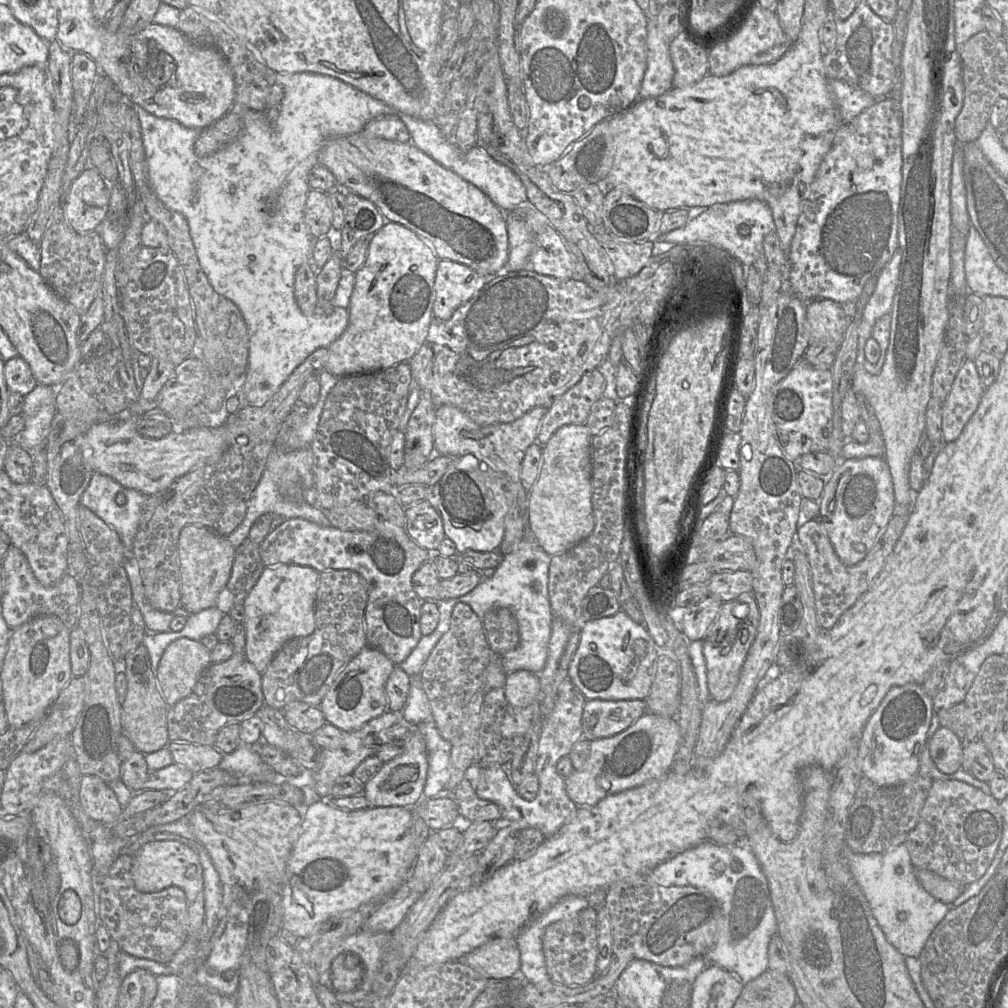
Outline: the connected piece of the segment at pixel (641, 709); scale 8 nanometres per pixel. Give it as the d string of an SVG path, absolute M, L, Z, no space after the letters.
M586 700L581 719L583 738L593 741L614 736L646 712L644 700Z

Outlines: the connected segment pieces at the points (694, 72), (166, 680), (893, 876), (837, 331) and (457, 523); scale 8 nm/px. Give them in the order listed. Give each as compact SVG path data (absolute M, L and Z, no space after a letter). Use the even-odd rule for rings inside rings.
M682 31L668 43L674 67L673 88L684 88L709 74L708 51L692 42Z
M189 638L173 641L158 666L157 682L169 707L186 698L204 671L212 664L211 652Z
M905 843L882 853L872 854L854 853L844 846L844 856L879 927L887 940L904 957L919 958L931 933L947 912L977 895L998 869L991 867L987 874L985 872L978 880L965 886L961 895L952 903L943 903L932 897L917 881L916 869L911 863ZM900 912L906 914L902 920L898 917Z
M831 299L805 303L809 345L814 342L834 342L840 347L850 322L843 305Z
M472 454L453 457L444 475L433 485L426 487L425 500L439 513L445 537L451 539L457 553L467 550L494 551L498 550L504 535L504 518L512 502L510 480L487 463L478 460Z

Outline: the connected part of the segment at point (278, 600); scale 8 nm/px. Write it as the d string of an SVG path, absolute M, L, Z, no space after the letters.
M282 564L265 567L256 585L244 600L243 625L246 659L263 673L277 652L290 640L315 630L315 601L319 572L309 566Z

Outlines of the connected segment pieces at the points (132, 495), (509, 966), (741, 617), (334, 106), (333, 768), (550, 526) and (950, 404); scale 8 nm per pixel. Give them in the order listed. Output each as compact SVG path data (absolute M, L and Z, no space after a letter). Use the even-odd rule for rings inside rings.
M94 472L88 487L81 495L80 504L89 508L118 533L123 544L125 559L128 560L134 558L133 542L140 525L142 515L145 513L145 503L148 499L148 495L134 489L125 488L110 476ZM118 493L123 493L125 495L126 503L124 505L117 504L116 495Z
M495 938L459 958L459 961L488 980L518 976L520 953L516 938Z
M743 593L736 599L721 604L714 623L702 639L711 699L725 701L731 696L747 653L755 640L758 624L759 610L752 593Z
M269 72L269 78L272 83L278 83L284 88L284 97L281 101L280 114L275 124L271 124L267 121L265 112L256 112L253 111L253 109L246 109L243 115L243 130L237 139L207 157L198 157L194 152L194 143L197 139L199 130L185 127L172 119L157 117L140 106L134 106L137 117L140 121L148 175L155 194L166 208L174 212L179 212L186 218L201 269L205 273L215 292L220 297L230 300L238 307L247 325L249 337L248 367L241 381L241 395L245 403L245 407L262 407L267 403L293 373L293 371L302 364L308 356L319 348L328 348L329 345L336 341L345 332L349 323L348 307L350 305L350 299L355 286L355 274L351 272L343 273L333 299L334 310L329 316L318 314L305 316L297 305L294 295L295 276L298 268L304 263L312 261L312 251L316 239L311 235L310 229L305 222L304 207L307 195L310 191L308 176L310 171L316 165L320 164L319 155L323 145L331 138L361 133L364 126L374 118L382 115L398 116L399 113L402 113L370 94L367 94L366 92L363 92L362 90L359 90L358 88L333 76L311 72Z
M386 710L383 714L373 718L364 724L360 729L344 733L340 745L334 749L323 749L321 751L321 764L314 772L314 789L321 797L329 797L334 782L342 776L353 774L356 767L366 758L376 755L379 749L379 733L400 724L408 726L408 722L403 718L401 712Z
M568 424L542 446L538 477L528 493L528 526L536 543L550 556L564 553L593 531L591 437L585 424Z
M966 358L942 406L942 432L945 443L958 439L976 412L984 392L975 360Z

